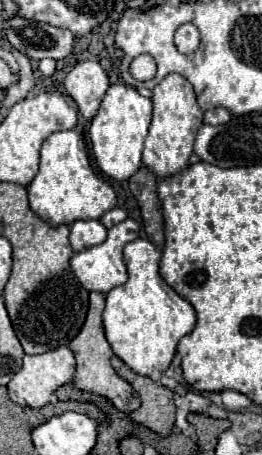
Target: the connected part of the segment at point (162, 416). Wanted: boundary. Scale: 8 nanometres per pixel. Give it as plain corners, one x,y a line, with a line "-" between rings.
117,356
111,358
111,364
113,364
115,372
139,392
141,406
135,412
129,414
131,420
135,420
137,424
147,426
149,430
157,432
159,436
167,436
169,428
173,428
173,424
175,424
173,392
169,388
153,382
147,376
135,374

